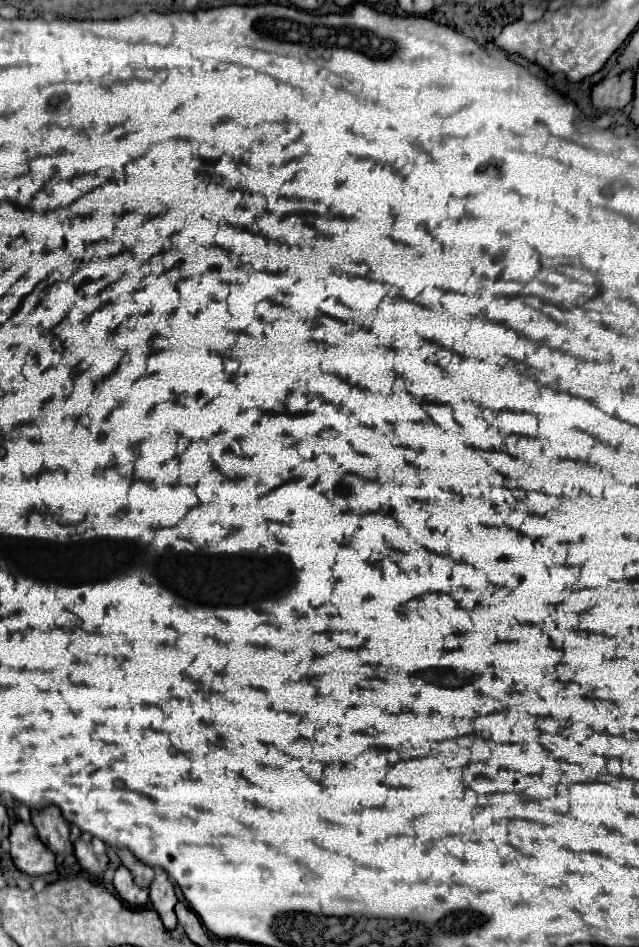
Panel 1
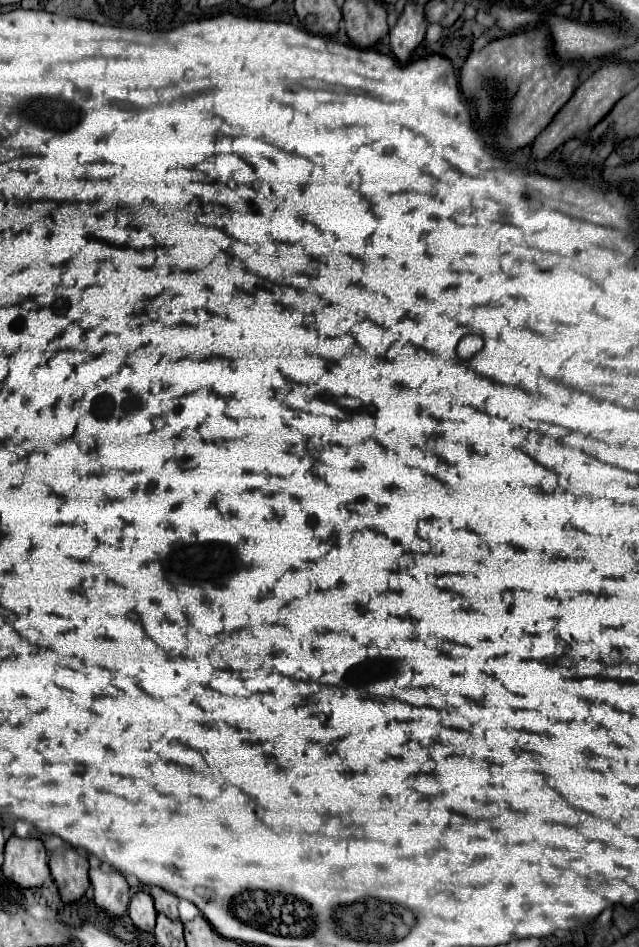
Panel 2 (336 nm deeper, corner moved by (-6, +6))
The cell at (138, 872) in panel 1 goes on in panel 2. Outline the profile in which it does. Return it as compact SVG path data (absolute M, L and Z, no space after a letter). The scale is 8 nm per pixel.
M162 891L160 895L154 897L156 903L156 911L164 913L168 919L178 919L178 897L172 893Z

